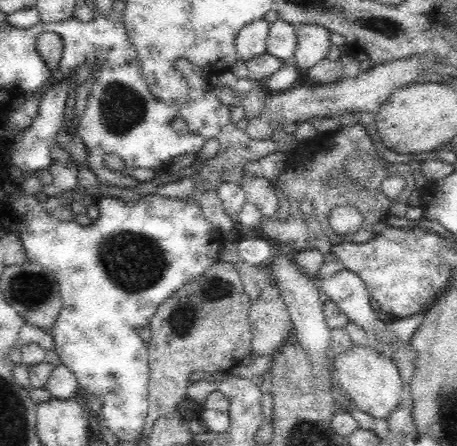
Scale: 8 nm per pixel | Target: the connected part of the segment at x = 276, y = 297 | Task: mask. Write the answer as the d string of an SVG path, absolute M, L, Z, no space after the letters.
M274 282L266 286L252 304L249 316L251 324L251 355L273 354L293 330L293 322L280 289Z

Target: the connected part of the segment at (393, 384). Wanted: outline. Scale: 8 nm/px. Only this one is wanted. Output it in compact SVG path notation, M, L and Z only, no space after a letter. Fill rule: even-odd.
M352 344L346 352L342 352L331 360L333 375L336 377L336 386L343 391L343 396L352 398L352 402L358 406L364 414L370 414L374 418L387 419L398 406L403 390L402 380L398 366L390 360L388 347L383 350Z

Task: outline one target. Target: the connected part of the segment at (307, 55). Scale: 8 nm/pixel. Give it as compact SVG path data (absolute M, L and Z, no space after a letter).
M303 24L296 28L297 46L294 62L297 68L311 69L331 48L331 32L317 24Z

